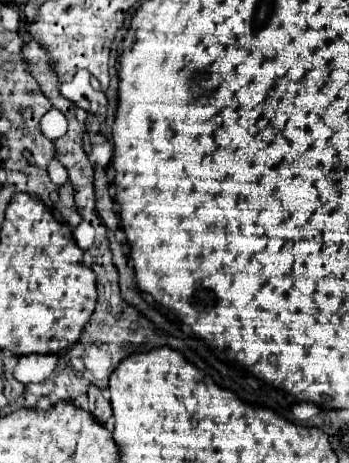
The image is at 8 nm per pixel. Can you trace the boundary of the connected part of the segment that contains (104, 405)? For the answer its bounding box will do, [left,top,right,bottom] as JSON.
[89,387,111,425]

